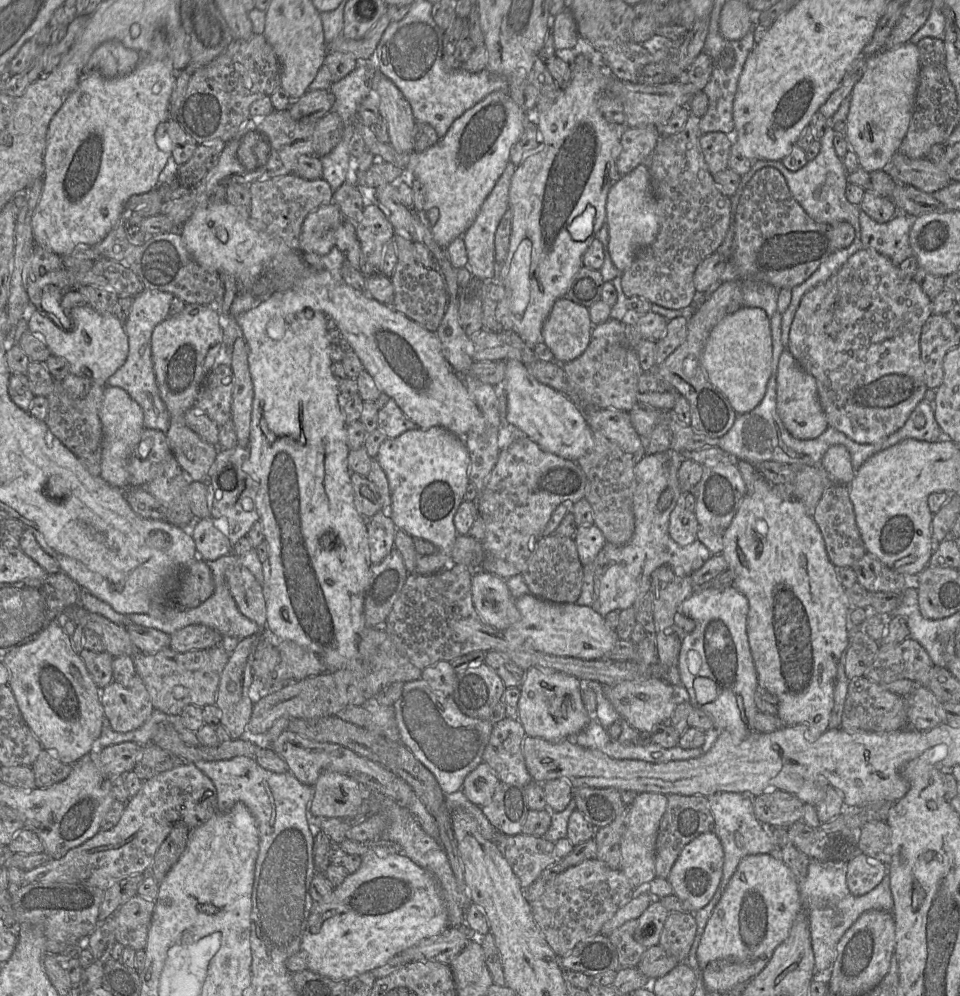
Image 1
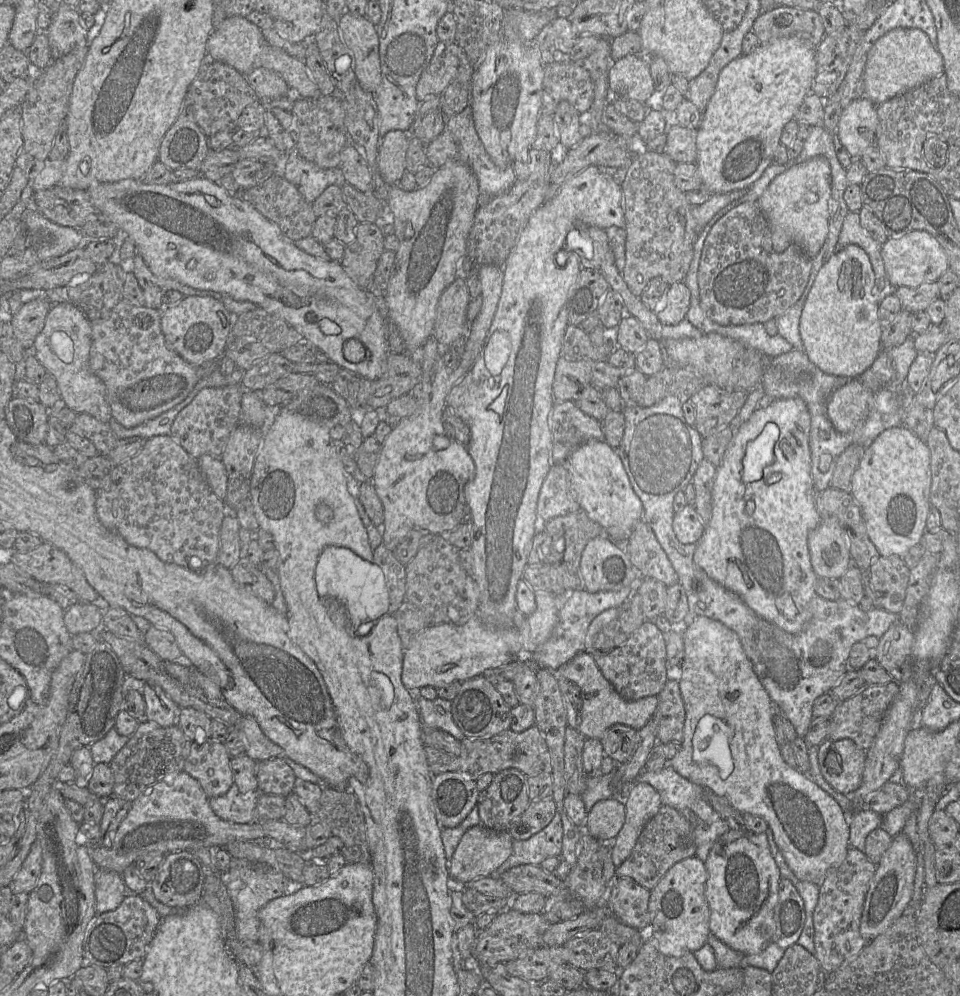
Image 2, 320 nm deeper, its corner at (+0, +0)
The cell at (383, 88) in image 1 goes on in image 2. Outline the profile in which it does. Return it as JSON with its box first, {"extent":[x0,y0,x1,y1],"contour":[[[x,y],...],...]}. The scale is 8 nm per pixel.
{"extent":[339,11,382,94],"contour":[[[346,11],[339,20],[339,31],[345,45],[354,54],[359,85],[374,94],[382,81],[376,26],[366,16]]]}

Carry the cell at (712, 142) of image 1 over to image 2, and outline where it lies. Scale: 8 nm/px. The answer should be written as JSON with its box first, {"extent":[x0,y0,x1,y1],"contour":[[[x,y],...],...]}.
{"extent":[664,124,697,163],"contour":[[[680,124],[667,128],[664,153],[676,163],[695,163],[697,158],[697,128],[687,128]]]}

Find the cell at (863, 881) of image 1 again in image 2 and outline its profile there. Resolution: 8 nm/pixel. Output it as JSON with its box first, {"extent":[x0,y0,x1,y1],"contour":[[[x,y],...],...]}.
{"extent":[813,847,877,973],"contour":[[[850,847],[845,860],[838,866],[829,869],[820,885],[819,898],[813,914],[815,957],[826,973],[830,973],[853,960],[867,945],[860,934],[860,921],[864,901],[877,865],[863,852]]]}

